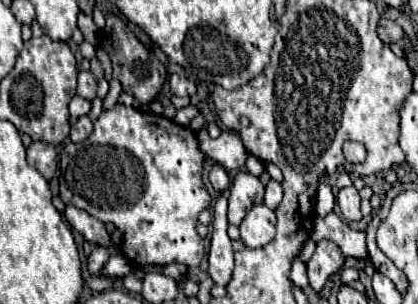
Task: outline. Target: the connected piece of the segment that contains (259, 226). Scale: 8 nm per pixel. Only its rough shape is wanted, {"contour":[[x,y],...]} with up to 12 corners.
{"contour":[[253,205],[241,223],[241,241],[259,249],[275,237],[275,213]]}

